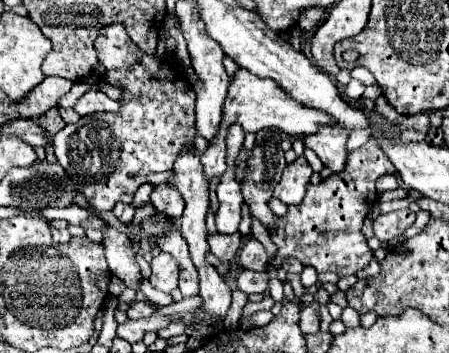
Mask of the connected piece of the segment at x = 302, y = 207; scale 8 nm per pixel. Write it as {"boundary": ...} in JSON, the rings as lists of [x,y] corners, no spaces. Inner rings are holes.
{"boundary":[[[374,141],[348,153],[344,171],[332,173],[322,179],[320,185],[308,185],[302,203],[290,205],[284,217],[276,217],[276,229],[270,233],[276,245],[276,255],[270,259],[270,265],[280,269],[282,263],[292,257],[302,265],[314,267],[318,273],[332,271],[338,277],[354,275],[364,269],[374,259],[374,251],[368,247],[362,223],[376,201],[376,179],[390,173],[396,173],[396,169]]]}

